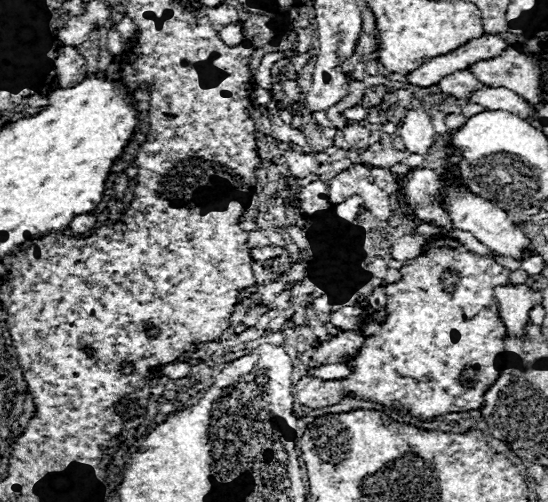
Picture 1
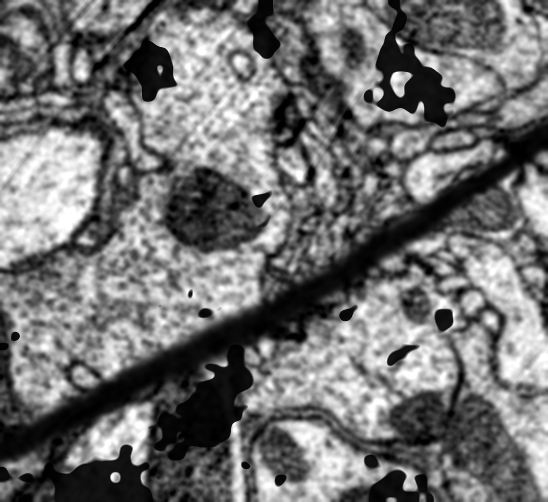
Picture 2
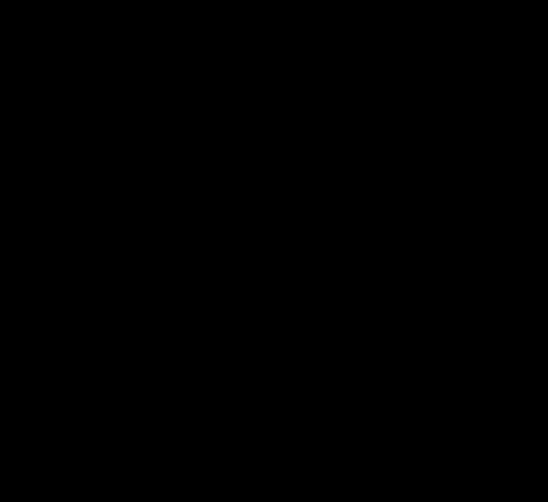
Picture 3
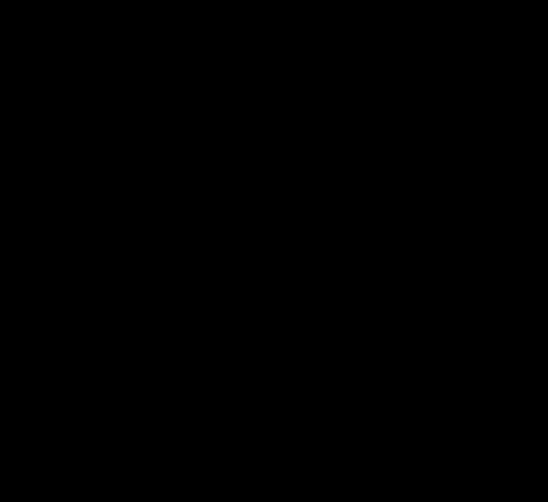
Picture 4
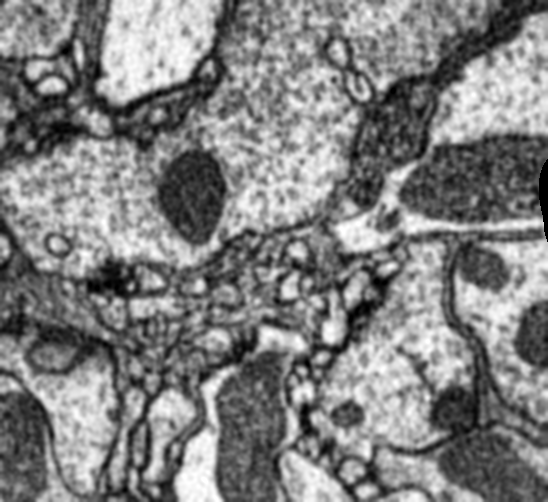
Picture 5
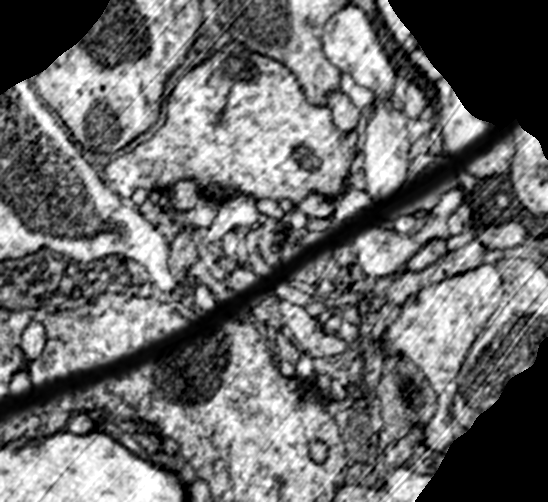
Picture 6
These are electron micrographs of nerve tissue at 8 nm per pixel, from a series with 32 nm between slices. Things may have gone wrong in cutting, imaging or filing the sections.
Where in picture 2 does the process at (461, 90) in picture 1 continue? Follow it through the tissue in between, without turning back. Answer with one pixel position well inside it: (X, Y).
(451, 140)

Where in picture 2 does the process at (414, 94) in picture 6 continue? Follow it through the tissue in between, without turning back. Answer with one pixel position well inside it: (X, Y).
(537, 276)

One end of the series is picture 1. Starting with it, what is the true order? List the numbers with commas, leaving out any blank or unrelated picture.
1, 6, 5, 2

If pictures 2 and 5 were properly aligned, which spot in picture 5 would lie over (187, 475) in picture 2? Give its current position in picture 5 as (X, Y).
(501, 173)

